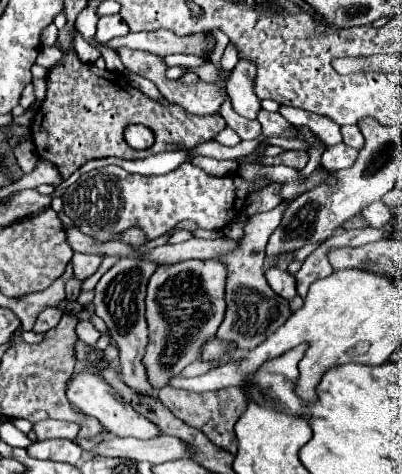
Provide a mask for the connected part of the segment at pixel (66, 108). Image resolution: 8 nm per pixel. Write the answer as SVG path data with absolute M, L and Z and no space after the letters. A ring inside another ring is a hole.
M68 53L60 65L52 67L48 71L46 83L48 83L48 93L42 107L34 115L30 131L38 157L54 163L64 179L70 177L78 167L82 167L90 159L110 157L110 155L120 159L146 159L150 155L158 155L164 151L194 147L200 141L212 139L218 133L210 131L210 127L208 131L160 131L160 121L222 121L222 127L226 125L218 113L196 117L186 113L178 105L166 107L140 93L136 87L132 87L122 73L112 73L82 63L76 53ZM130 123L142 123L148 129L152 129L156 141L150 149L136 151L130 145L126 145L124 129Z

